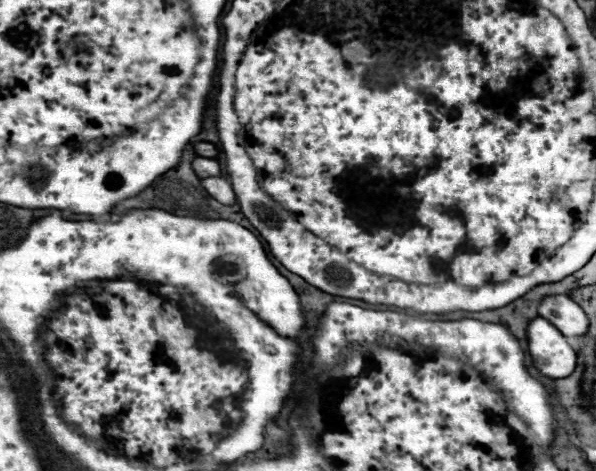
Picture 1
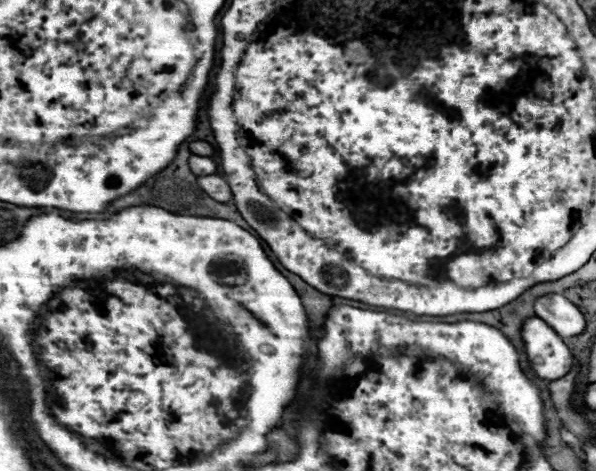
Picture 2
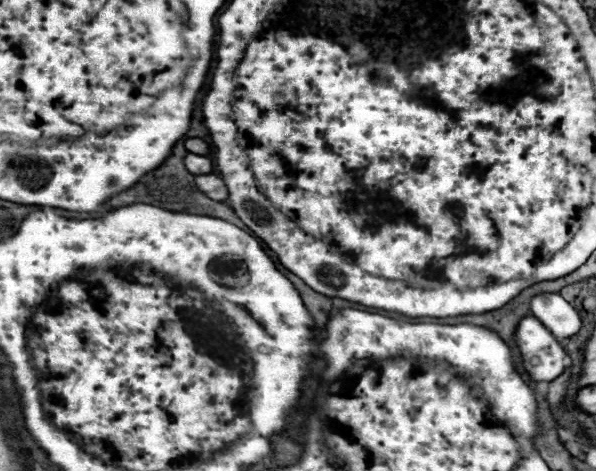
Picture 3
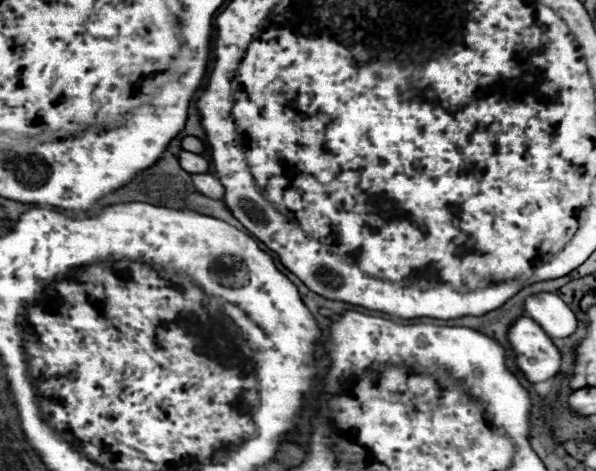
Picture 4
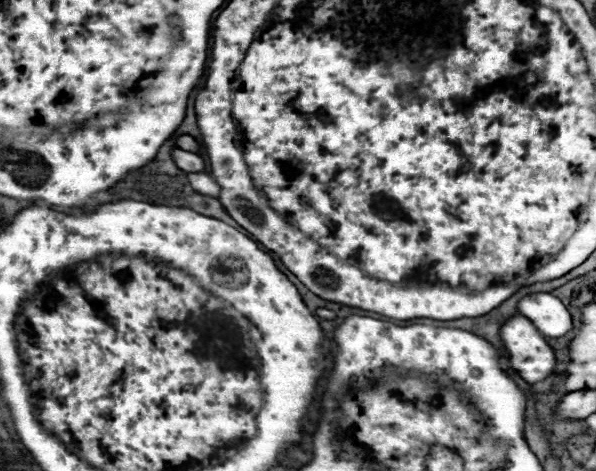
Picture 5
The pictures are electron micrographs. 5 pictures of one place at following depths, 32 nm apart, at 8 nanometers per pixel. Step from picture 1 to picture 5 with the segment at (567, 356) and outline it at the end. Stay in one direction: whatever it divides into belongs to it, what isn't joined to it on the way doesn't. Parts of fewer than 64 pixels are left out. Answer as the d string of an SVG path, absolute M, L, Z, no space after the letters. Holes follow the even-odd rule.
M514 316L504 324L502 348L510 358L510 368L530 384L546 380L556 372L554 348L524 316Z

